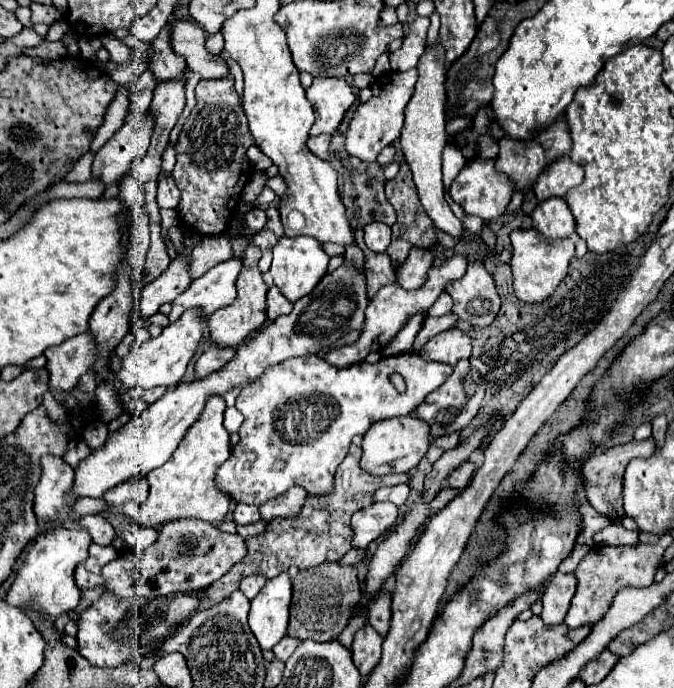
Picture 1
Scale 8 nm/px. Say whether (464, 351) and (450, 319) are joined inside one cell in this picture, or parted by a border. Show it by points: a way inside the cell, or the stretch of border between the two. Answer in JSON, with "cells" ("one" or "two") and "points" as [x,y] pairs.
{"cells":"two","points":[[418,353],[428,340],[437,336],[440,332],[445,332],[450,328],[458,326]]}

